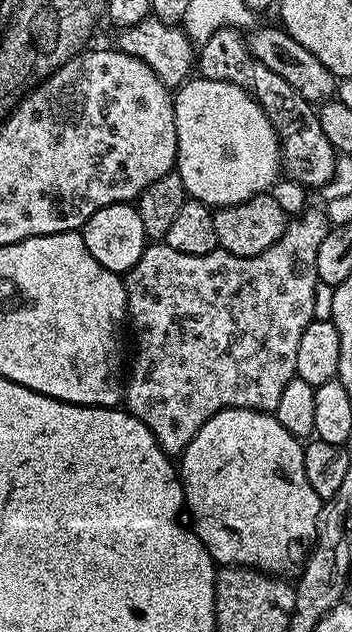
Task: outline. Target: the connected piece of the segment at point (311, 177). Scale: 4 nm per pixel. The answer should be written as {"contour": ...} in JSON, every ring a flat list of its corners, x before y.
{"contour":[[238,28,217,30,196,54,196,70,208,80,224,80,244,88,264,108,272,128,278,133,278,143,282,149,282,168,285,177,299,182,302,186,321,188,333,176,336,152,324,136,324,128,318,123,318,111,311,103,296,92,283,78,276,76,269,68,264,68,260,60,251,56,246,46,243,31]]}

